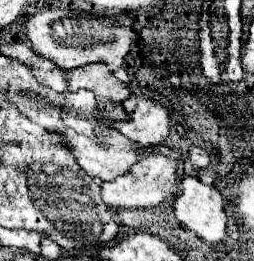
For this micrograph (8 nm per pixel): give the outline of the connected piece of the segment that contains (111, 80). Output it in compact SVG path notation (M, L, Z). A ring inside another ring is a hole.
M85 64L67 72L69 88L89 88L95 92L99 102L99 112L115 120L129 120L129 114L121 106L125 98L131 96L127 84L117 80L107 64ZM107 108L107 110L105 110Z

